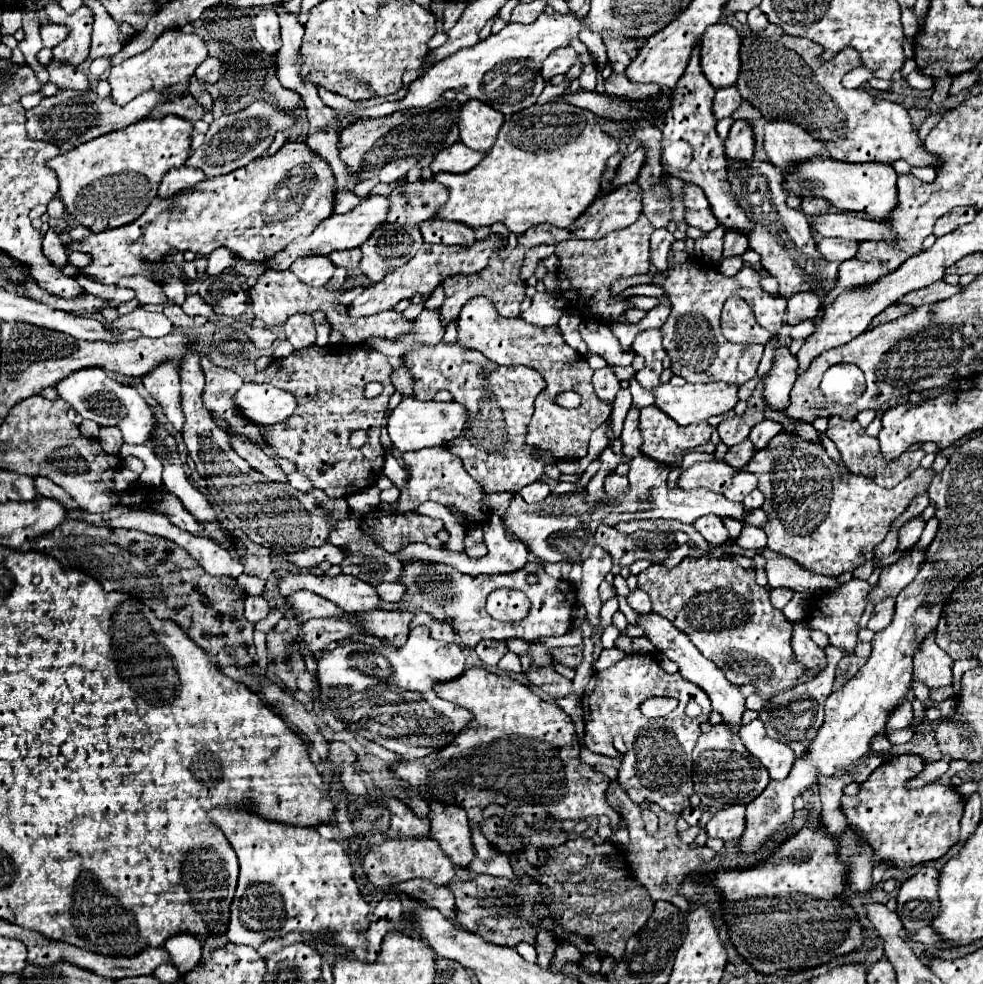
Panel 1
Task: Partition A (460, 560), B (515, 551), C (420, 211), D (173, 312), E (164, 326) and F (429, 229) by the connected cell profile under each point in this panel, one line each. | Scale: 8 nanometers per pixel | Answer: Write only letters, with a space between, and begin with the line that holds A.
A B
C
D
E
F

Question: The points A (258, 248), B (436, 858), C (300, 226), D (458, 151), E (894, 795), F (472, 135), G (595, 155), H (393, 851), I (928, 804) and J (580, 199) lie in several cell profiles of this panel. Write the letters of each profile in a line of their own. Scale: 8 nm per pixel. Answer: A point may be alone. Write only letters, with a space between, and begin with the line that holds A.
A C
B H
D
E I
F
G J

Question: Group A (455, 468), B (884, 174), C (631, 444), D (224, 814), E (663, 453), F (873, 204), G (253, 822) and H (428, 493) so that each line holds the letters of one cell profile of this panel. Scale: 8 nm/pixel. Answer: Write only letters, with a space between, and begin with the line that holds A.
A H
B F
C
D G
E

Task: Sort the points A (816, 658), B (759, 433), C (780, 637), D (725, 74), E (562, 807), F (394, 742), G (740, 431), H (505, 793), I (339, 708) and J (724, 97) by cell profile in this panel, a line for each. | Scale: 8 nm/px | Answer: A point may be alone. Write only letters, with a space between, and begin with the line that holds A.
A
B
C
D
E H
F I
G
J

